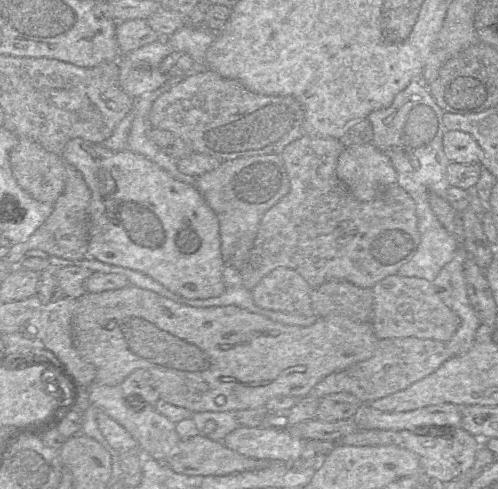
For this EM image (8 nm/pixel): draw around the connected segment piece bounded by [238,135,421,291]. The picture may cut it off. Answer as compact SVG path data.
M303 135L282 151L281 158L290 180L290 191L263 215L247 263L239 272L239 283L249 290L269 273L286 267L299 273L314 289L330 280L344 280L372 289L384 278L397 274L415 255L421 241L416 206L398 185L388 187L372 201L357 200L336 173L338 158L345 147L335 138Z

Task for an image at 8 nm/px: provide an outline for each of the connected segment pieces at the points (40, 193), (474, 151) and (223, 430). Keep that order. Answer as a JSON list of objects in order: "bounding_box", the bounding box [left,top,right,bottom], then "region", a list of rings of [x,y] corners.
[{"bounding_box":[10,137,67,203],"region":[[[21,137],[10,152],[12,174],[17,184],[33,199],[39,202],[55,203],[65,188],[67,163],[31,139]]]},{"bounding_box":[443,131,482,164],"region":[[[446,131],[443,136],[443,149],[450,163],[481,164],[482,150],[469,133]]]},{"bounding_box":[192,412,244,442],"region":[[[195,412],[192,420],[202,436],[219,442],[237,428],[244,427],[230,412]]]}]

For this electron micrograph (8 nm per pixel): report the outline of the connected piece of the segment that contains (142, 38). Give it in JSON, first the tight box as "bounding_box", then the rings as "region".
{"bounding_box":[116,19,167,54],"region":[[[133,19],[116,23],[116,40],[121,54],[129,53],[155,41],[167,40],[160,37],[145,19]]]}

